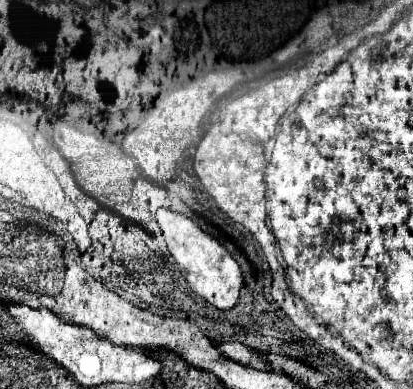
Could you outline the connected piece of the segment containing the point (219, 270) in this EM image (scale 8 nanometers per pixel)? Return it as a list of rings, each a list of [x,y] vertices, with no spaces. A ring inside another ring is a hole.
[[[157,209],[155,219],[159,219],[159,225],[151,225],[147,231],[155,239],[165,241],[169,253],[173,255],[177,267],[181,269],[181,275],[185,277],[185,281],[193,289],[193,293],[197,297],[201,297],[203,301],[207,301],[209,305],[213,305],[215,309],[227,311],[227,309],[235,307],[239,293],[241,293],[241,285],[243,285],[243,273],[241,273],[239,263],[231,257],[231,253],[215,237],[205,233],[193,219],[189,219],[181,213],[173,213],[173,211],[165,213],[165,209]],[[165,219],[173,221],[173,225],[165,225]]]

